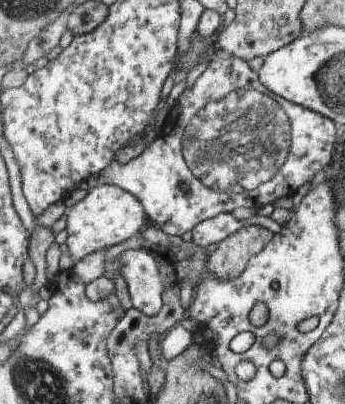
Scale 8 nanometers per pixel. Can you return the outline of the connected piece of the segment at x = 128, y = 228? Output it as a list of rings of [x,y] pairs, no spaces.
[[[112,184],[99,185],[68,209],[66,245],[74,263],[93,253],[123,243],[147,228],[149,219],[143,203],[134,194]]]

